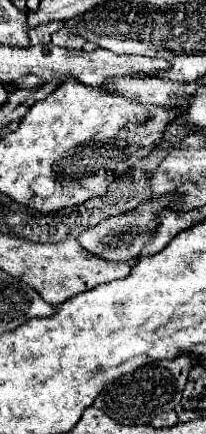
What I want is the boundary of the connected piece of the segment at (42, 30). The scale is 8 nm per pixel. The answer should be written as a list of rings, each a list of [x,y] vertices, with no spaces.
[[[55,21],[55,23],[47,23],[47,25],[39,25],[35,29],[29,31],[29,39],[31,39],[31,45],[37,45],[37,43],[51,43],[51,35],[63,27],[63,23]]]

